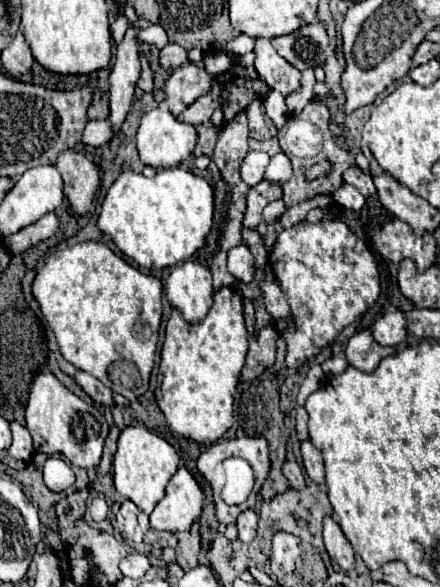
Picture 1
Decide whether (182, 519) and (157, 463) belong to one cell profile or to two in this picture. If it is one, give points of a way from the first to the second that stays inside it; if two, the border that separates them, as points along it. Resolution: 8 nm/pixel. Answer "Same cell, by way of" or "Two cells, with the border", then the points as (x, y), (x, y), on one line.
Two cells, with the border (149, 515), (154, 511), (156, 504), (165, 496), (165, 489), (168, 482), (170, 482), (170, 478), (174, 476), (181, 465)

